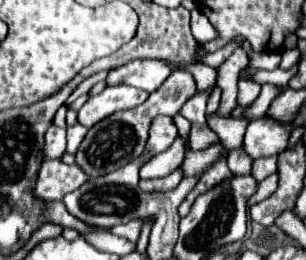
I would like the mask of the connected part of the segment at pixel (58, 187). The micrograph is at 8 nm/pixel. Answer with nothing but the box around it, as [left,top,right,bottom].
[33,160,89,200]

